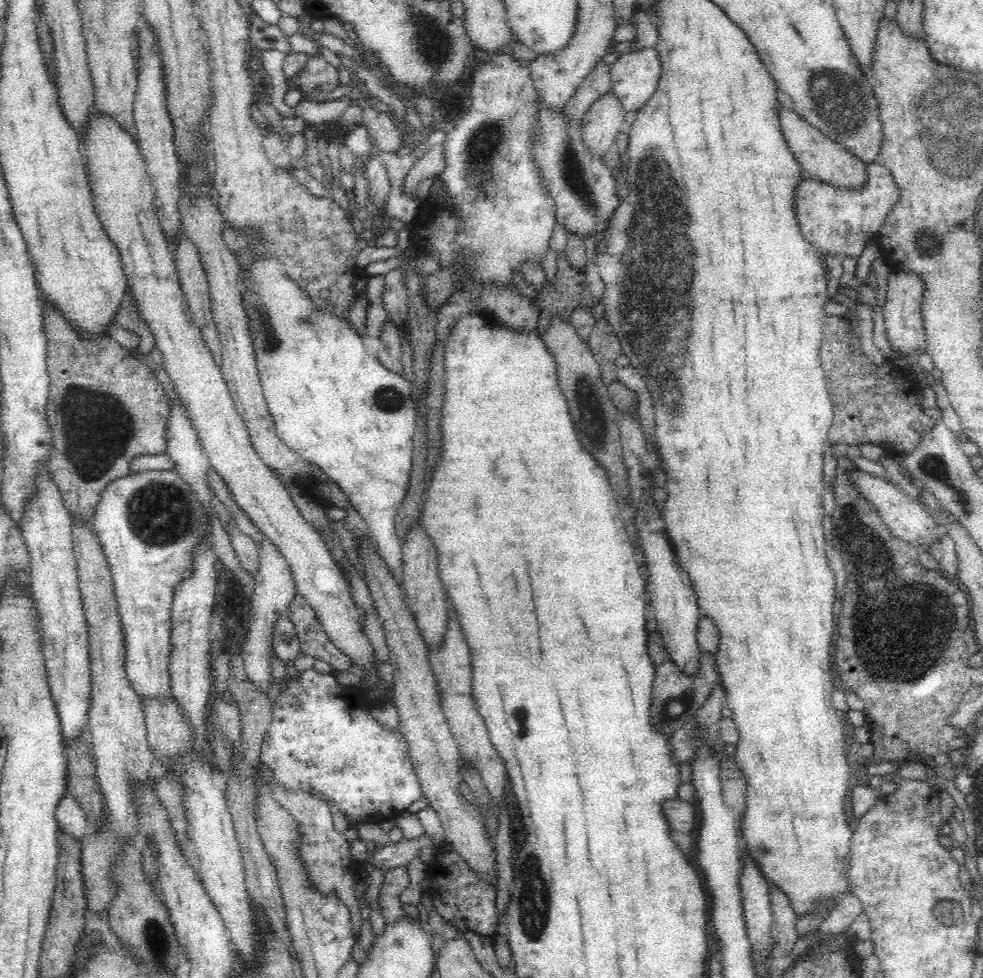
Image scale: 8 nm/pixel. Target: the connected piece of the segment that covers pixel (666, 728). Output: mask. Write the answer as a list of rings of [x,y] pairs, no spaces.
[[[700,652],[698,668],[696,668],[694,676],[684,674],[671,660],[664,660],[662,664],[655,666],[649,720],[651,720],[651,726],[656,729],[656,733],[672,735],[676,730],[683,728],[690,716],[696,714],[712,692],[712,684],[718,682],[718,672],[715,668],[715,663],[715,660],[708,653]]]

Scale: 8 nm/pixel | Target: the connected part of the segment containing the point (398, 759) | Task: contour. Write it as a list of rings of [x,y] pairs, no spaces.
[[[309,669],[300,673],[297,681],[292,681],[287,674],[284,679],[286,684],[272,705],[272,724],[268,726],[260,752],[260,762],[270,769],[280,787],[292,792],[325,794],[338,806],[344,818],[345,815],[353,818],[354,822],[348,822],[350,826],[367,821],[380,824],[386,818],[394,818],[423,796],[402,732],[387,730],[366,708],[352,705],[350,698],[344,695],[343,685],[336,681],[335,674]]]

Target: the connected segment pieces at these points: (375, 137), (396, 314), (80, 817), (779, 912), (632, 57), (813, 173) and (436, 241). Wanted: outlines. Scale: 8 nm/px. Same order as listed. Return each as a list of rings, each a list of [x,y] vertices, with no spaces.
[[[364,107],[361,125],[366,126],[372,144],[383,152],[394,153],[404,143],[401,139],[399,126],[394,118],[372,107]]]
[[[403,267],[394,268],[384,274],[384,294],[381,300],[390,320],[398,327],[408,319],[408,291],[402,270]]]
[[[69,786],[68,791],[65,792],[63,799],[60,799],[60,802],[56,807],[55,819],[57,826],[59,826],[59,829],[62,832],[65,832],[65,834],[73,836],[73,838],[75,838],[76,840],[81,840],[80,838],[82,838],[82,834],[88,831],[88,817],[86,817],[86,812],[84,812],[84,809],[82,809],[82,807],[80,807],[80,803],[76,801],[74,795],[70,793]]]
[[[776,885],[769,886],[770,904],[773,916],[772,933],[776,940],[776,948],[791,952],[799,940],[796,931],[798,916],[792,908],[790,899]]]
[[[621,47],[621,54],[616,62],[610,65],[611,91],[620,100],[626,115],[631,111],[638,111],[644,107],[647,100],[656,92],[662,72],[662,63],[656,48],[642,48],[628,50]]]
[[[780,107],[780,126],[786,144],[800,163],[806,176],[824,181],[832,186],[845,189],[859,189],[865,185],[867,163],[850,154],[846,147],[830,140],[822,131],[808,124],[802,116]]]
[[[493,53],[490,62],[475,70],[472,76],[471,98],[472,104],[468,112],[456,121],[454,128],[446,133],[443,140],[444,170],[437,176],[442,188],[447,190],[447,197],[426,197],[422,200],[420,214],[408,226],[413,234],[411,246],[421,250],[422,255],[433,254],[438,258],[439,268],[451,268],[460,262],[458,253],[468,251],[469,276],[473,281],[456,289],[445,303],[437,310],[435,345],[431,352],[428,367],[429,379],[425,388],[423,402],[427,408],[427,443],[428,448],[428,472],[426,483],[431,482],[431,475],[436,469],[436,460],[440,451],[440,412],[444,404],[444,342],[450,336],[452,324],[460,314],[474,314],[476,310],[486,311],[476,301],[476,296],[482,288],[486,288],[490,282],[497,284],[510,284],[517,270],[522,268],[526,260],[531,262],[543,262],[542,258],[550,249],[550,240],[554,228],[556,228],[556,213],[552,197],[546,193],[542,179],[538,177],[538,165],[532,159],[530,144],[534,142],[532,128],[536,124],[539,110],[538,93],[531,79],[528,64],[520,65],[518,59],[512,53]]]

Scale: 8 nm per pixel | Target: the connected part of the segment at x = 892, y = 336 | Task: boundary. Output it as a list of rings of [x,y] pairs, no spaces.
[[[890,272],[886,302],[883,304],[885,331],[889,345],[901,352],[905,358],[916,348],[925,347],[926,337],[923,328],[921,304],[925,283],[913,272]]]

